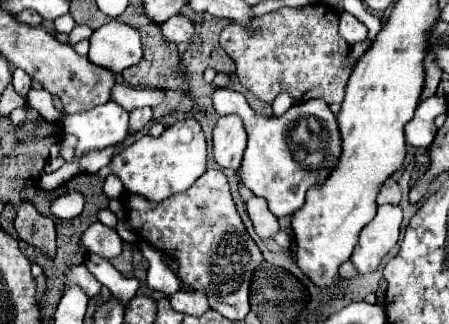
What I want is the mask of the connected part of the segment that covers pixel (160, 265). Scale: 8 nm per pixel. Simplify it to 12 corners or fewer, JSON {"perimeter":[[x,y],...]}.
{"perimeter":[[141,243],[150,262],[148,286],[166,296],[180,290],[180,280],[162,254],[152,245]]}

